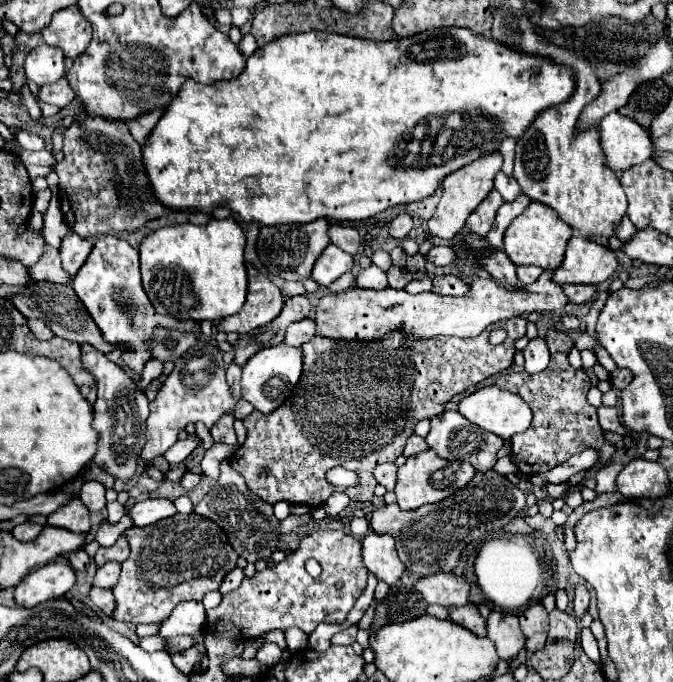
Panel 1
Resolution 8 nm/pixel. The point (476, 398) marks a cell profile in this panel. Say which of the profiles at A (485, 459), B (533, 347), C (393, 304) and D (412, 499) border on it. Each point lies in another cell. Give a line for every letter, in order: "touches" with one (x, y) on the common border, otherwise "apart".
A: touches (477, 425)
B: apart
C: apart
D: apart

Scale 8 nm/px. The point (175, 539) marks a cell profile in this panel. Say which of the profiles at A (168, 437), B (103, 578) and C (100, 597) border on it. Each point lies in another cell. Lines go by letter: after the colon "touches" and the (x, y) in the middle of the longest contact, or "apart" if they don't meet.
A: apart
B: touches (118, 578)
C: touches (115, 600)

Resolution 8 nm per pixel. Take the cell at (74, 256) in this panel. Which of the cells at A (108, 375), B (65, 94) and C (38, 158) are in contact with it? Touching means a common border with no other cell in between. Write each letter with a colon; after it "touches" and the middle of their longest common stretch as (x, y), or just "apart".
A: apart
B: apart
C: apart

